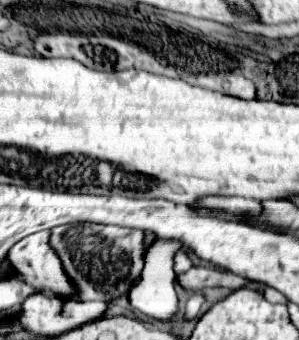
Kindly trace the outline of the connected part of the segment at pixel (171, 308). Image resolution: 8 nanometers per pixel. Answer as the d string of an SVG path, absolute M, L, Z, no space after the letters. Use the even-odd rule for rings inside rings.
M154 241L152 243L152 249L147 251L145 255L144 271L142 271L140 279L136 281L136 285L130 289L130 295L128 295L130 297L130 305L134 309L138 309L140 313L144 313L146 317L150 317L150 319L166 317L166 315L170 315L170 319L172 319L178 313L178 299L176 299L176 291L174 288L176 274L174 273L173 265L174 253L180 247L182 245L178 241ZM152 301L158 303L158 307L154 305L154 309L152 309Z

